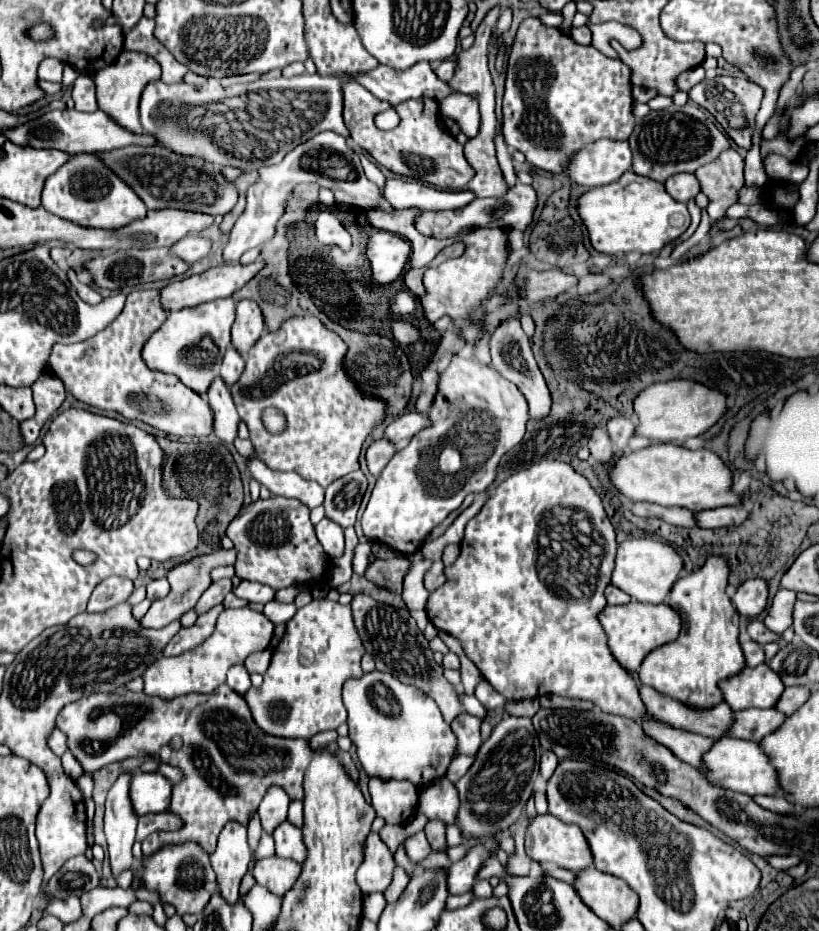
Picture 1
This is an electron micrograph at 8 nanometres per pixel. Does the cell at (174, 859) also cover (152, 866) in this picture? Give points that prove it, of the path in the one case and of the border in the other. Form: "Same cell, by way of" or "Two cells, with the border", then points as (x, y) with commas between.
Same cell, by way of (158, 858)

